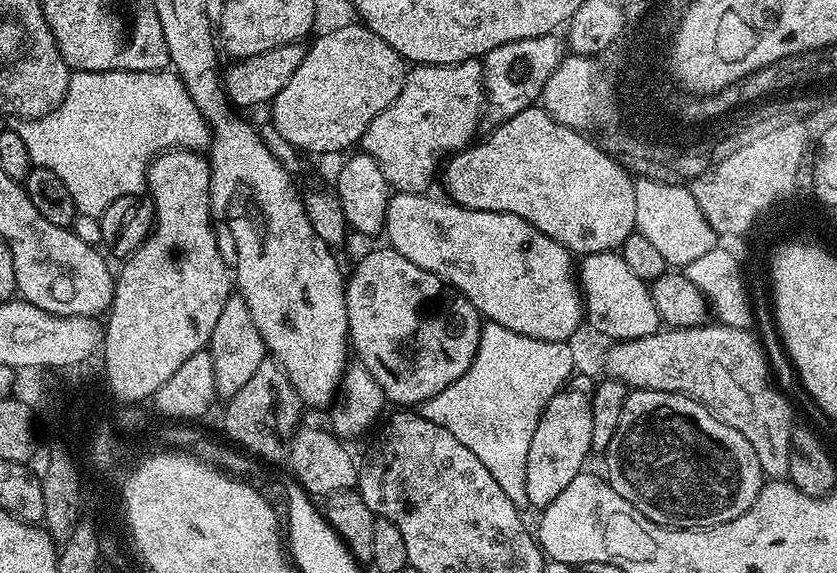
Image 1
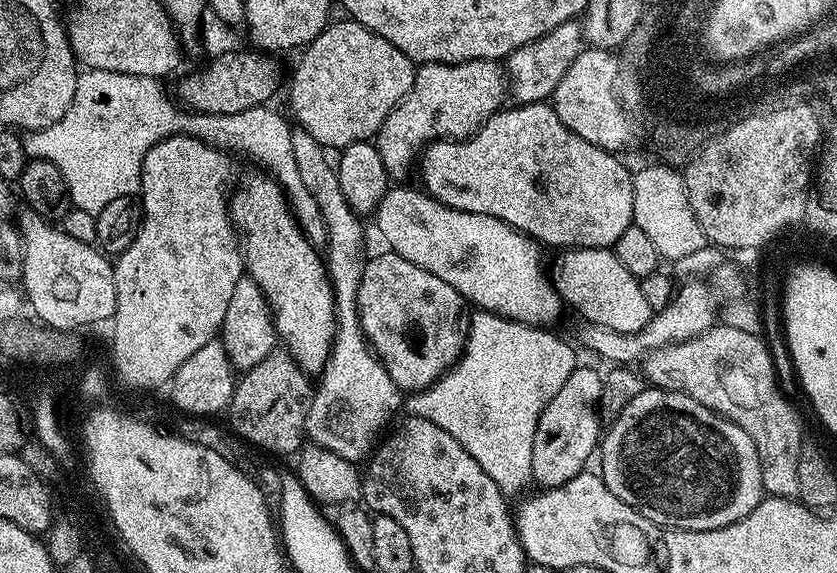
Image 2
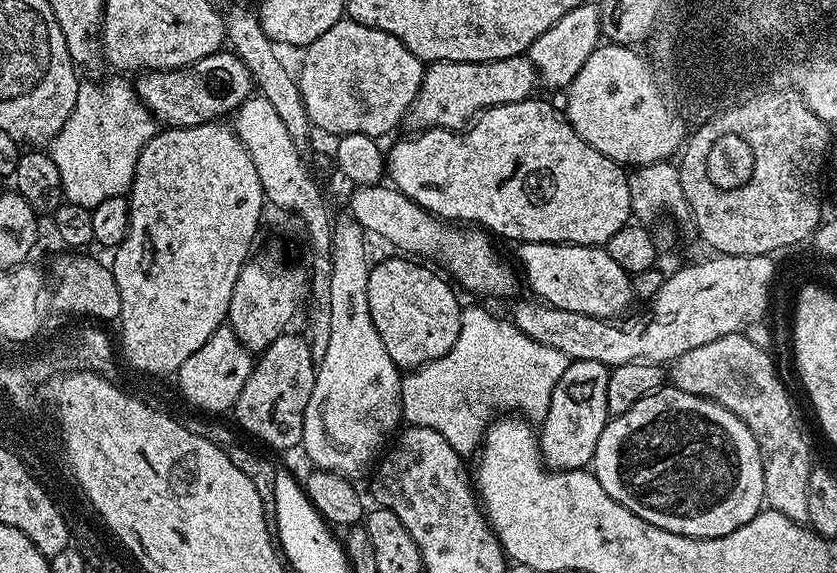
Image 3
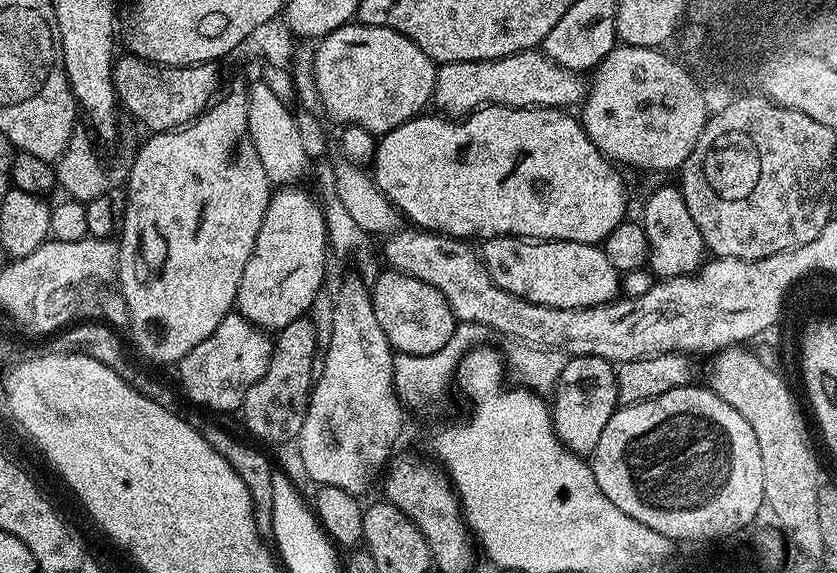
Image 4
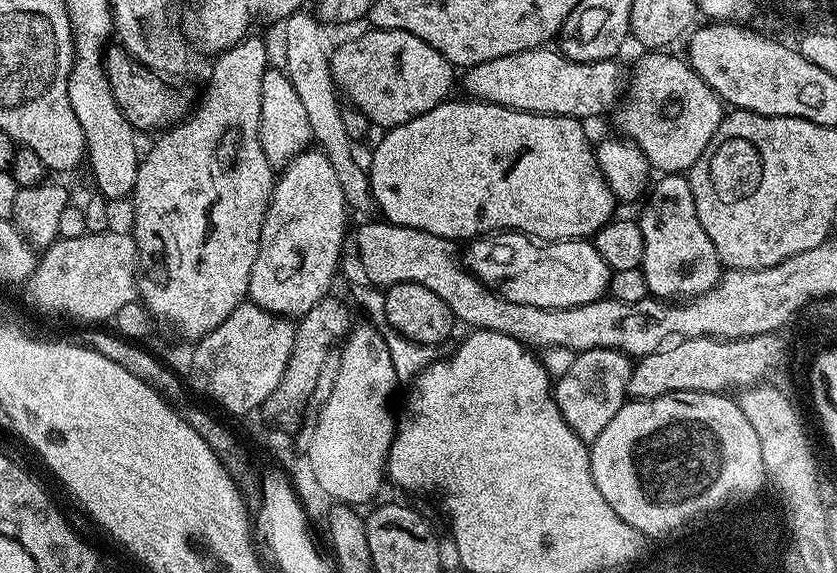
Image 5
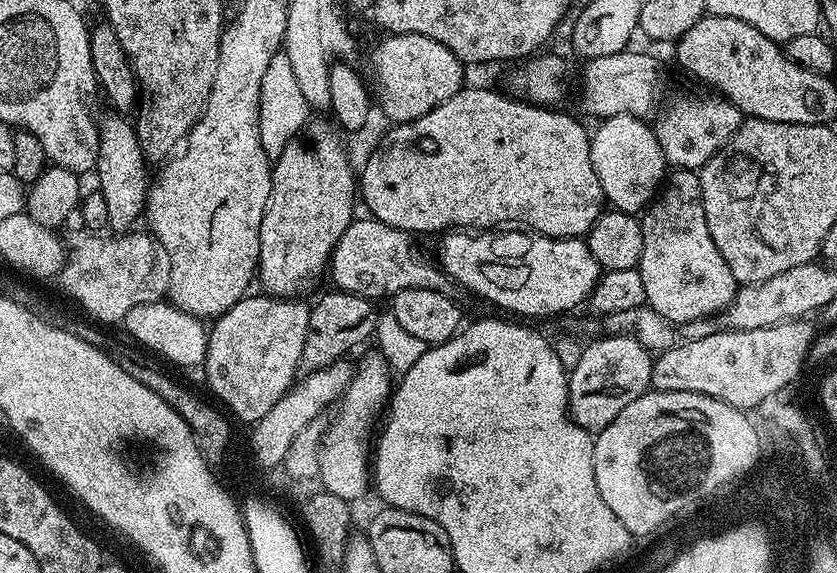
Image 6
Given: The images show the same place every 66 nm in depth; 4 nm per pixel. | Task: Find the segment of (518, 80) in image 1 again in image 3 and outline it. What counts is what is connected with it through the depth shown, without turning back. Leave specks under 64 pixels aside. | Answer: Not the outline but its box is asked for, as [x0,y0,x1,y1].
[526,2,602,89]

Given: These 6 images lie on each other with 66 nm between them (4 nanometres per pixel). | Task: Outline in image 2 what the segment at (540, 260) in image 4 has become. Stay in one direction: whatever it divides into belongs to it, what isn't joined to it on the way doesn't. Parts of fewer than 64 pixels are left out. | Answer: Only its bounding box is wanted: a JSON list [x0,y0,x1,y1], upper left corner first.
[554,248,654,334]

